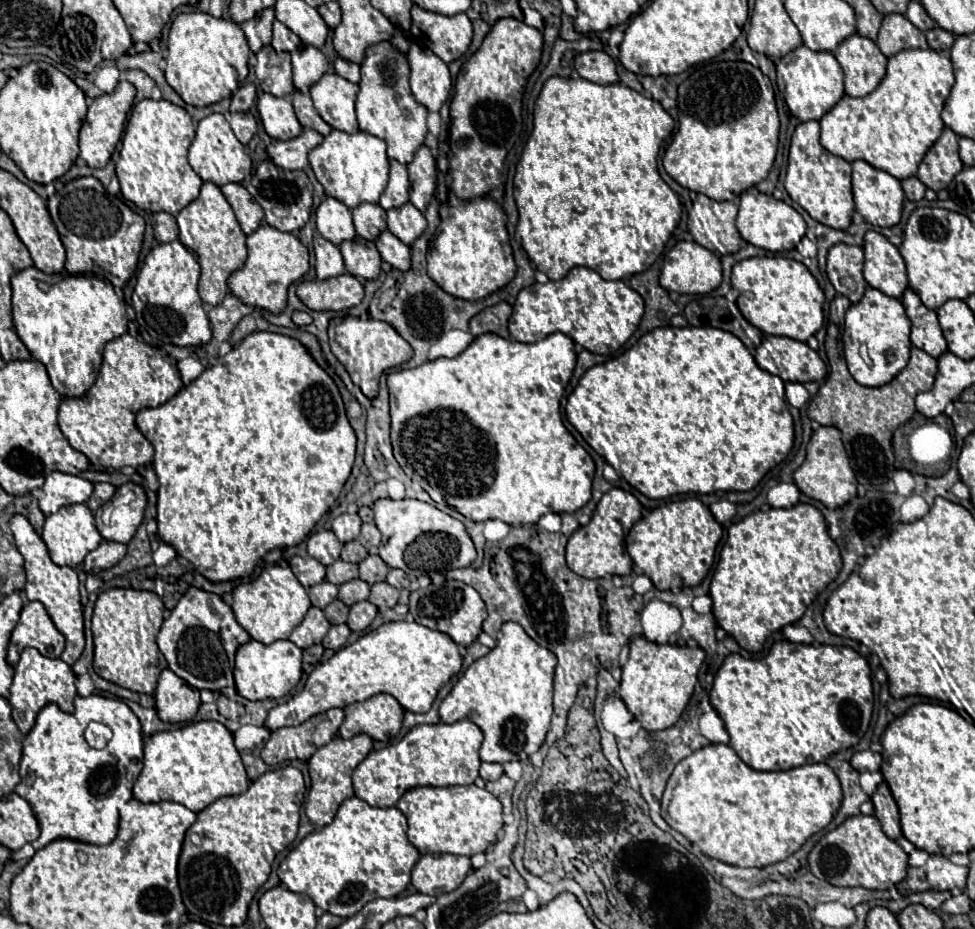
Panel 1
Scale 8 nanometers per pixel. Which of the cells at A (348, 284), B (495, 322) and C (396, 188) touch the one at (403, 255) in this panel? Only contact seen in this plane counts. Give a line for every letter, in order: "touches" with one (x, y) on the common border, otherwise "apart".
A: apart
B: apart
C: apart

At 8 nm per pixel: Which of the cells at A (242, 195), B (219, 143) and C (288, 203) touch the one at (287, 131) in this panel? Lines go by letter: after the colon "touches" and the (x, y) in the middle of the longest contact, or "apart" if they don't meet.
A: apart
B: apart
C: apart

